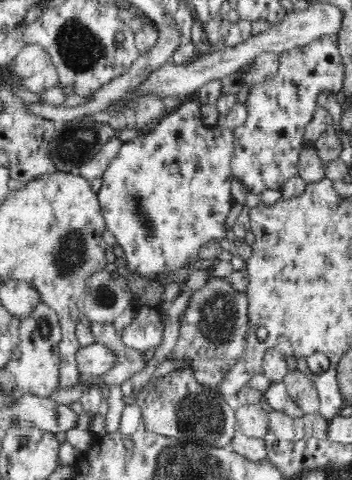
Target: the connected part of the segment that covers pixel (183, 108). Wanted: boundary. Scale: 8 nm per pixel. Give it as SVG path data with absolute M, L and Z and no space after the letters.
M195 101L182 102L178 108L168 111L168 114L164 118L161 118L160 122L151 131L143 131L131 141L125 142L121 146L117 157L109 163L105 173L101 177L102 186L98 191L98 198L107 229L113 233L116 237L116 242L124 251L125 266L131 272L136 272L142 277L156 280L157 275L160 273L175 272L181 269L181 267L187 266L188 262L198 259L199 249L208 241L225 239L225 222L227 221L231 205L236 200L236 197L232 195L232 190L237 184L230 164L234 154L234 133L221 124L215 126L205 125L201 114L199 114L199 106L200 103L196 103Z

